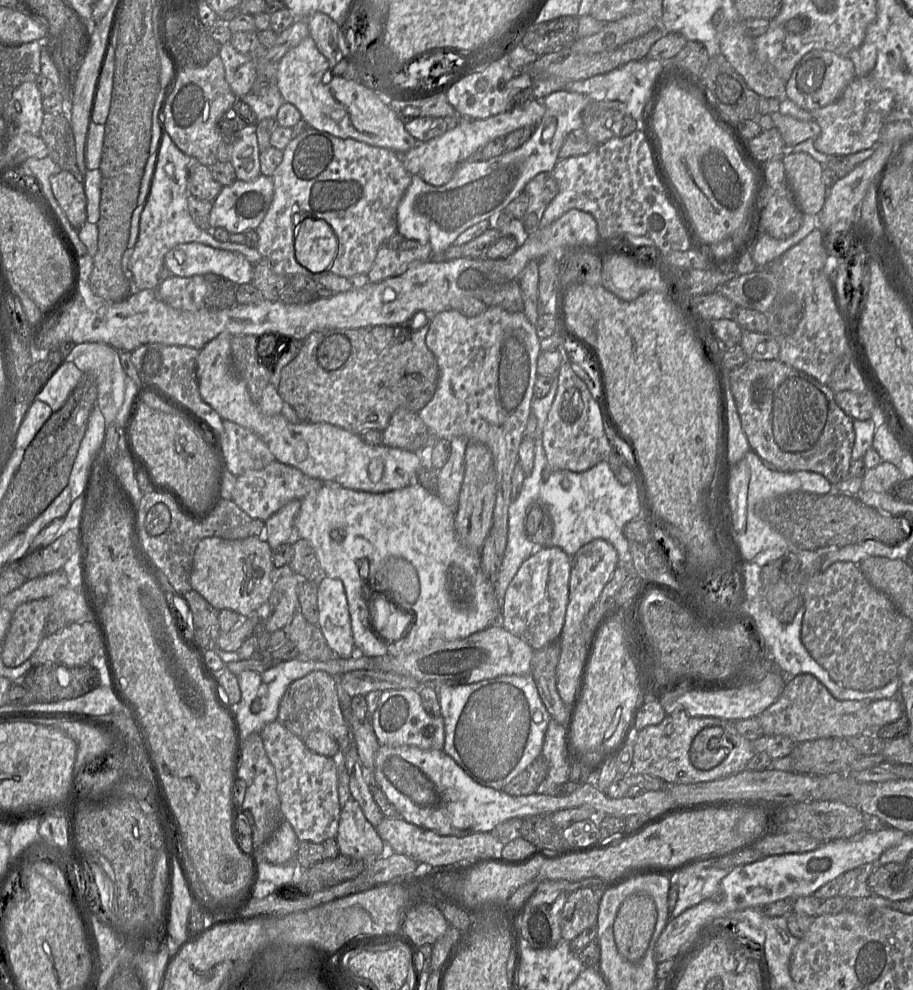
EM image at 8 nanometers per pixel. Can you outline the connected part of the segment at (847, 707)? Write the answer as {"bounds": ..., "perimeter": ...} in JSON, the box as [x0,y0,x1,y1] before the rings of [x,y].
{"bounds":[758,675,873,743],"perimeter":[[[813,675],[786,677],[778,699],[763,711],[758,720],[765,735],[783,735],[796,743],[820,738],[855,738],[868,732],[868,708],[873,701],[838,700]]]}

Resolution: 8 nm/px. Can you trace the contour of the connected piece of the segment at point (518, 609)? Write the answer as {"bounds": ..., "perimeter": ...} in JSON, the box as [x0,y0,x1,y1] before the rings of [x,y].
{"bounds":[500,547,571,650],"perimeter":[[[538,547],[519,567],[511,580],[500,609],[500,624],[510,633],[524,639],[533,650],[558,641],[569,595],[571,557],[561,548]]]}

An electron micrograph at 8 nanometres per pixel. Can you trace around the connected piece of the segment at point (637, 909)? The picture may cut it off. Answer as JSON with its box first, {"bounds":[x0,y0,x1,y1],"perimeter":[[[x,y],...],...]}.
{"bounds":[614,893,657,962],"perimeter":[[[634,893],[622,902],[614,923],[614,940],[623,958],[639,962],[645,955],[657,922],[657,908],[646,893]]]}

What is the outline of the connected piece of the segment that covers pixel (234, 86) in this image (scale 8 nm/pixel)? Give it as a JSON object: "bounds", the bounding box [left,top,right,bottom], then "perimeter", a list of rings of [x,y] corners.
{"bounds":[220,43,256,98],"perimeter":[[[230,43],[220,47],[225,78],[237,98],[251,92],[256,80],[256,68],[250,57],[237,51]]]}

